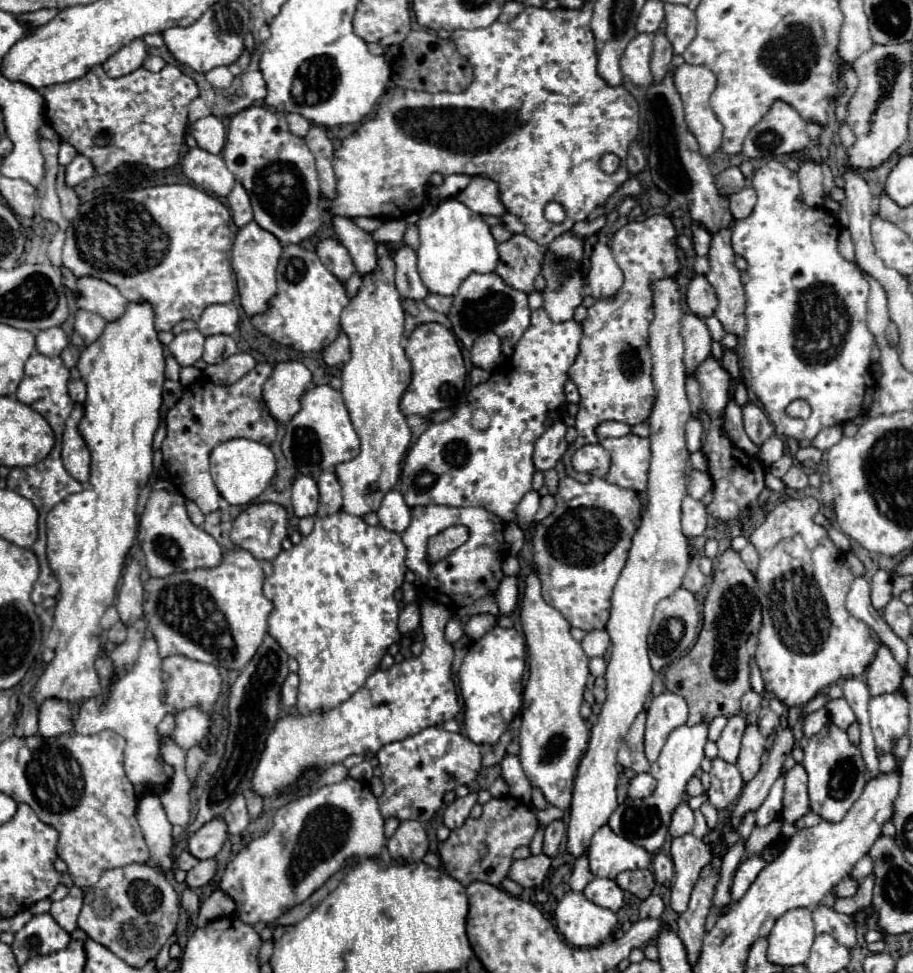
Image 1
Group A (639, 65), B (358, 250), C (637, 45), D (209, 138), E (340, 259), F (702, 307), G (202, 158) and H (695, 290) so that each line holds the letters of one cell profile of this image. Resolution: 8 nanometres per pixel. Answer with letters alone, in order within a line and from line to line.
A C
B
D
E
F H
G

